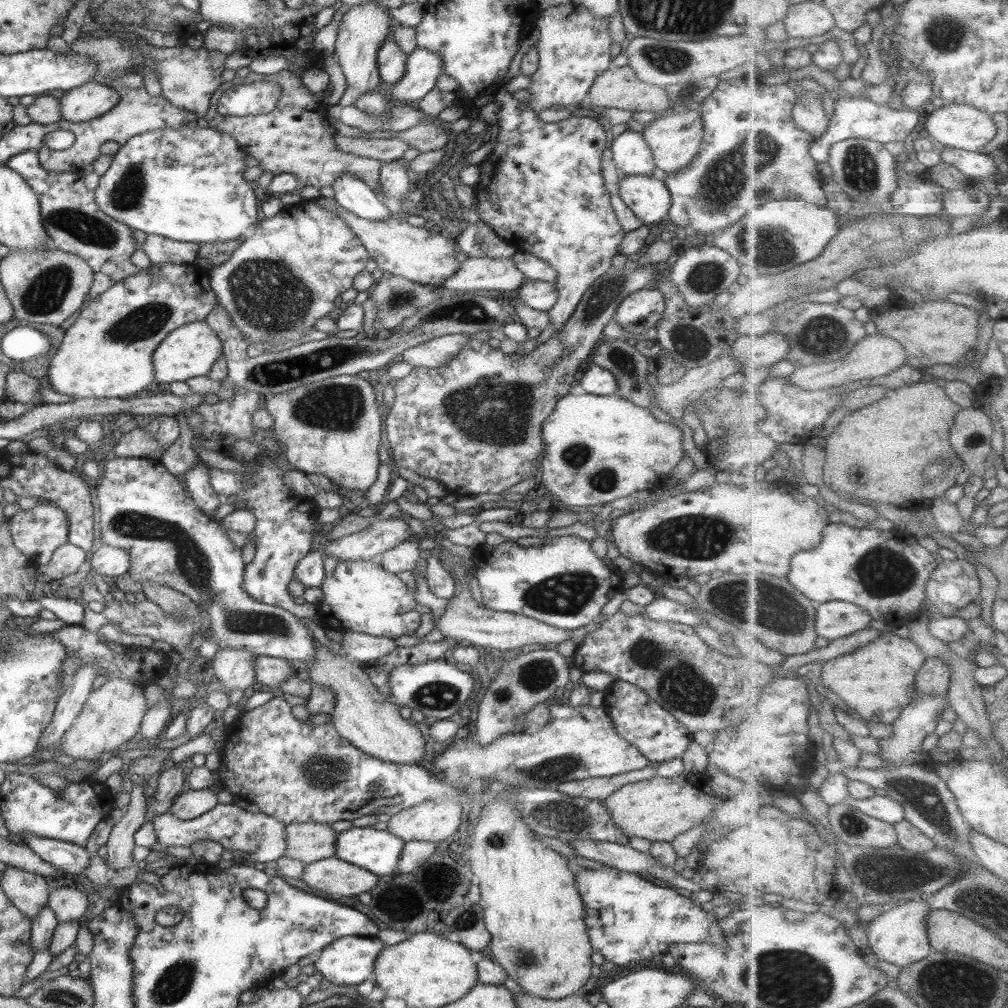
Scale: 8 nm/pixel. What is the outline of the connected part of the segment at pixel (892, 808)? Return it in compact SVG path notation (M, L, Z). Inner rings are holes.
M851 794L847 798L846 803L870 816L880 818L892 824L898 824L901 820L906 819L907 811L904 804L894 800L888 794L884 796L874 795L864 800L860 800Z

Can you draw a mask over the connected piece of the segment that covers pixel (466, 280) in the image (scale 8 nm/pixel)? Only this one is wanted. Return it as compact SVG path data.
M470 258L442 284L448 290L498 290L515 293L526 282L525 276L509 258Z

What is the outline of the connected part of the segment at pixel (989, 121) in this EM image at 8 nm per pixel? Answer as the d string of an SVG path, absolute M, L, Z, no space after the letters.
M946 103L930 112L926 133L946 147L985 152L985 146L999 137L992 114L971 105Z

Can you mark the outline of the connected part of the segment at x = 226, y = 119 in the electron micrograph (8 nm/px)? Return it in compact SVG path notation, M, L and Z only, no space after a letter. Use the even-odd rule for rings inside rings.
M282 70L277 74L272 74L267 76L266 74L255 74L251 72L246 76L246 78L236 77L231 82L222 82L222 85L213 92L212 98L210 100L211 106L206 114L206 121L210 128L216 129L218 132L226 132L230 136L234 137L234 140L243 148L244 151L248 151L248 154L252 155L254 158L260 160L258 166L264 171L264 173L272 173L272 175L278 174L292 174L298 183L300 183L300 189L306 186L313 186L318 189L324 187L330 187L340 176L345 174L352 174L356 178L360 178L360 181L364 182L369 188L381 194L382 189L380 189L380 168L382 162L379 160L372 160L372 158L356 156L355 154L348 154L347 152L342 152L337 148L335 140L331 133L328 133L326 129L322 126L322 122L328 117L327 106L322 104L322 102L316 102L314 94L308 91L308 88L304 87L300 77L296 77L291 70ZM256 82L270 82L278 85L282 88L280 91L280 102L278 102L277 108L274 108L269 114L262 114L259 116L244 116L244 117L234 117L234 116L223 116L217 112L217 102L220 96L224 92L230 90L230 88L239 85L254 84Z

